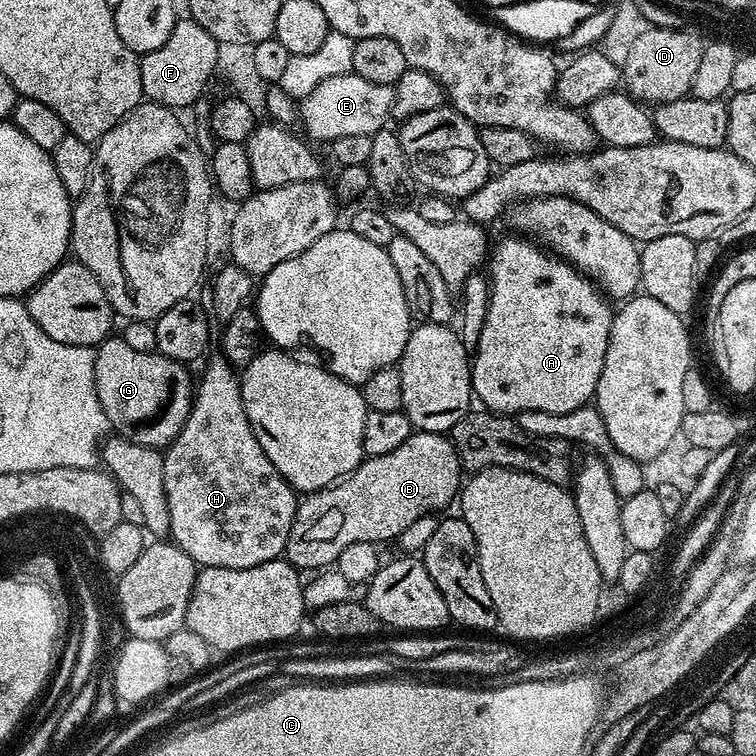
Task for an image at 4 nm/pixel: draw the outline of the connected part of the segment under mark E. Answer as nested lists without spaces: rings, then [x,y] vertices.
[[[351,72],[324,79],[310,95],[301,99],[299,115],[301,125],[304,124],[307,137],[311,141],[331,142],[351,134],[371,136],[385,127],[394,105],[395,89],[391,85],[368,82]]]

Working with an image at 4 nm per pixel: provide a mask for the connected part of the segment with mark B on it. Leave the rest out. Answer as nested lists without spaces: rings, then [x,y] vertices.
[[[413,431],[410,438],[406,438],[406,442],[402,442],[402,446],[398,446],[398,450],[390,450],[390,454],[382,454],[381,456],[370,456],[361,460],[360,464],[350,473],[336,481],[335,484],[327,488],[319,488],[316,492],[309,492],[297,503],[296,520],[290,526],[290,534],[288,541],[284,547],[284,556],[289,564],[297,570],[305,570],[304,568],[314,568],[313,570],[324,570],[329,566],[335,565],[338,554],[342,554],[342,550],[346,550],[346,546],[354,546],[354,542],[370,542],[379,545],[380,540],[395,541],[402,534],[402,530],[406,530],[406,526],[410,526],[413,522],[418,522],[418,518],[430,516],[439,513],[439,508],[444,508],[448,503],[457,499],[458,493],[462,488],[462,469],[460,467],[460,459],[456,453],[456,447],[452,445],[451,439],[447,435],[439,432],[421,432]]]

